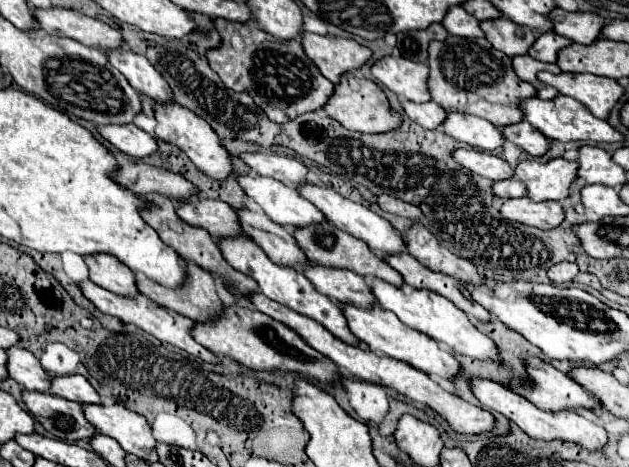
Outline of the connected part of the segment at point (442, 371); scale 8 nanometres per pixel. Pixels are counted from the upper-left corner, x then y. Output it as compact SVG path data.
M343 305L343 313L347 317L349 329L355 333L355 337L359 337L365 345L369 345L371 351L385 353L393 359L405 361L415 369L419 369L419 371L423 371L431 377L445 379L445 381L451 381L453 377L463 373L463 367L453 357L453 353L441 349L435 339L431 339L431 337L407 327L405 323L401 323L395 313L391 313L387 309L381 309L379 305L373 307L373 309L359 309L359 307L353 307L353 305Z

